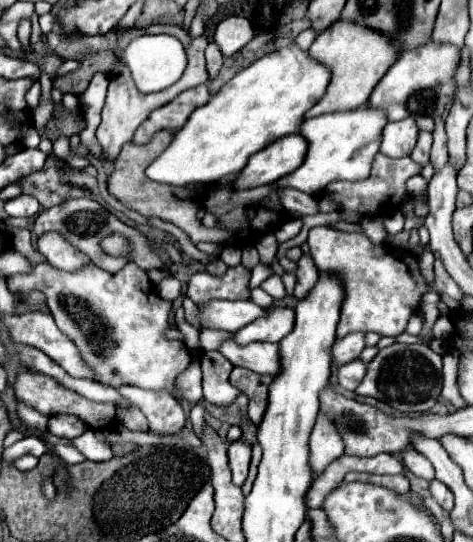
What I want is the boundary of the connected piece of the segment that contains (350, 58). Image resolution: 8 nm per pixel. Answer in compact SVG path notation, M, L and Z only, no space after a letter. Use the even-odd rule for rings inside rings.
M340 18L316 36L310 48L310 56L332 70L332 80L324 98L306 112L306 118L338 110L354 110L368 102L374 86L382 80L382 76L398 60L400 54L392 50L392 42L388 42L388 38L380 38L380 34L374 30L364 30L364 26L356 26L356 22L344 22L344 18Z

